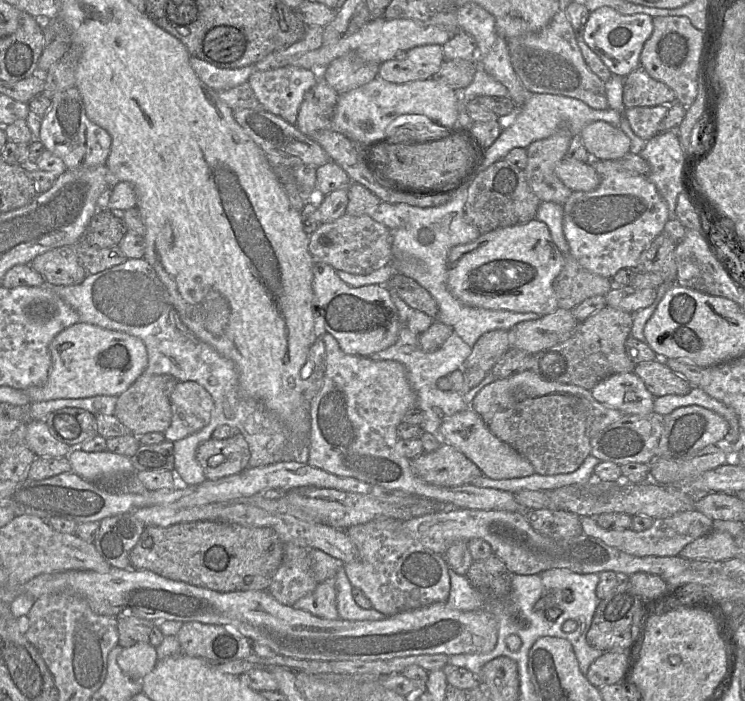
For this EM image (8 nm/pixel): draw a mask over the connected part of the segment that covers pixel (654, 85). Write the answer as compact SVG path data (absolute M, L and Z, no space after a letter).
M638 66L624 77L625 108L653 107L674 102L677 102L675 92L666 84L652 78L643 66Z

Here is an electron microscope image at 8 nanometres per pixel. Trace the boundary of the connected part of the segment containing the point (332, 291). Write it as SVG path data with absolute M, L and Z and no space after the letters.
M313 258L313 293L316 338L327 332L337 340L344 353L364 357L371 357L397 341L401 323L386 286L351 287L339 278L332 266Z

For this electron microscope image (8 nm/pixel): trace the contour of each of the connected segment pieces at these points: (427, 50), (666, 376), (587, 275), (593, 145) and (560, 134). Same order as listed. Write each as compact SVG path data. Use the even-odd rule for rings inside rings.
M417 46L380 64L378 77L396 84L427 80L439 71L444 61L443 46Z
M661 358L637 364L635 365L633 372L642 379L646 389L654 397L665 395L686 395L692 389L691 384L683 377L671 370Z
M568 253L553 287L558 307L572 310L587 298L606 296L613 288L613 280L591 273Z
M604 121L586 125L580 136L593 159L618 160L630 151L630 138L619 127Z
M561 128L526 148L527 165L523 171L528 185L541 202L563 205L573 192L554 172L556 165L565 157L572 137L566 128Z

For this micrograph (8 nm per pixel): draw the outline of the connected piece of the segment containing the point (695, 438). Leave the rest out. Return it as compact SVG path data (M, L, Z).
M698 405L682 406L663 417L663 431L656 457L684 460L709 445L716 445L727 437L729 424L719 414Z

